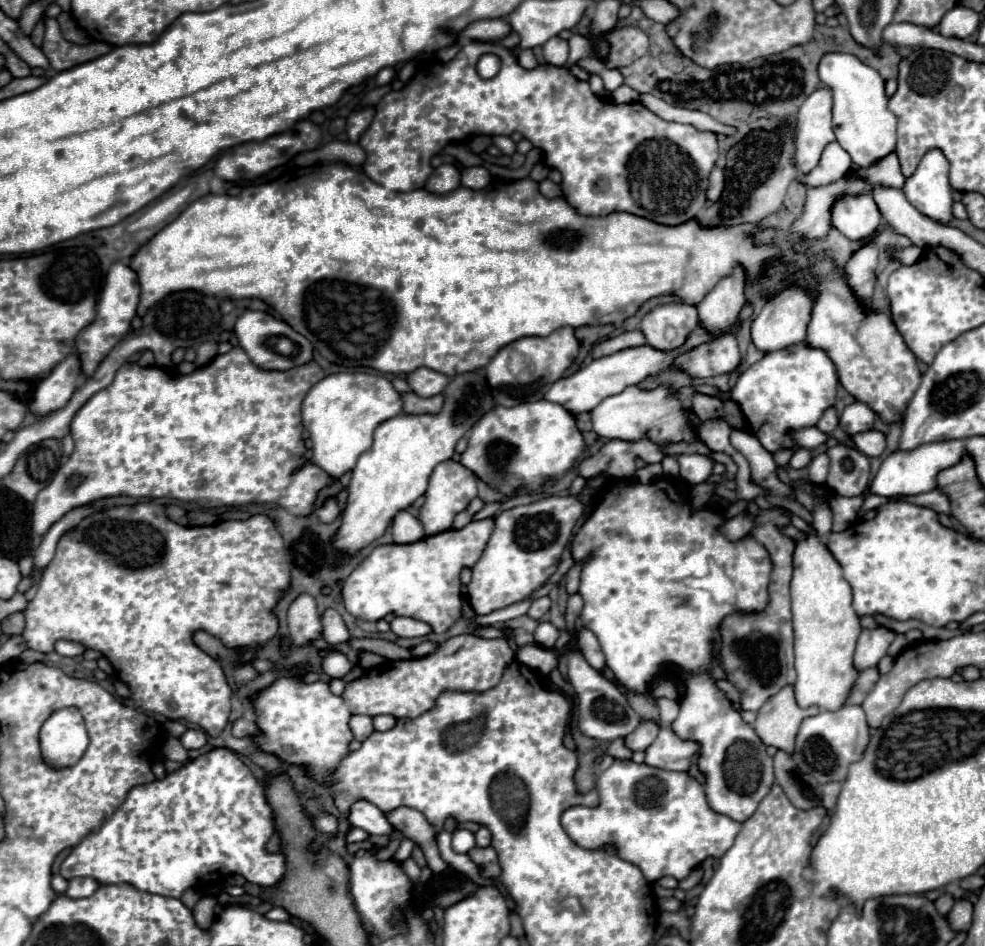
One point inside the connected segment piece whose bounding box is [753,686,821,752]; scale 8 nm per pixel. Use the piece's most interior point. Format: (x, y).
(777, 722)

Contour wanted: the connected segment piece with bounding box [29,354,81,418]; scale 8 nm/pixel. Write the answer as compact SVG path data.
M71 354L63 362L59 362L45 380L37 384L35 394L29 402L29 410L37 418L43 418L67 406L67 402L71 400L71 394L79 386L79 376L81 376L79 358Z

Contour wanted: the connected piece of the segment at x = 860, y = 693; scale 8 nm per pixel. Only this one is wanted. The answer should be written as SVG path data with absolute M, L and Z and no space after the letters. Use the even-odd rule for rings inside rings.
M871 668L871 670L863 670L859 674L859 678L855 680L853 688L849 690L849 696L847 696L847 704L861 704L863 698L873 690L875 682L879 680L879 672L877 668Z

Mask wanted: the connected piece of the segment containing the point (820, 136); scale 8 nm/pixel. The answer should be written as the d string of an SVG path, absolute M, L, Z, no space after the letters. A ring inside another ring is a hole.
M817 88L799 108L795 162L801 172L813 170L819 162L823 148L835 142L831 124L831 102L831 90Z

